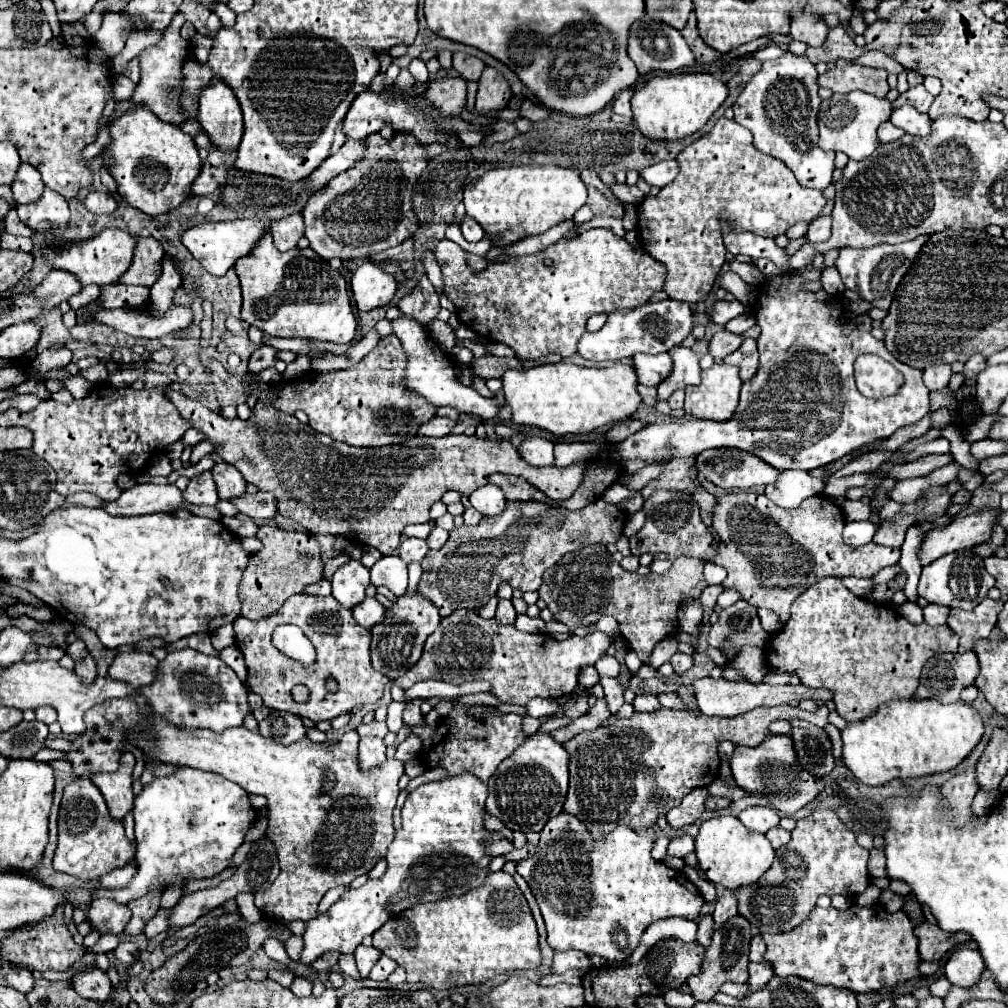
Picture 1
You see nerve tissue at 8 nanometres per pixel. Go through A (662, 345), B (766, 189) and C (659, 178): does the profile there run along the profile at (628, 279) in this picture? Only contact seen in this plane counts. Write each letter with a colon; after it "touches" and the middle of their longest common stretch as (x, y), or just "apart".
A: touches (628, 307)
B: touches (658, 262)
C: apart

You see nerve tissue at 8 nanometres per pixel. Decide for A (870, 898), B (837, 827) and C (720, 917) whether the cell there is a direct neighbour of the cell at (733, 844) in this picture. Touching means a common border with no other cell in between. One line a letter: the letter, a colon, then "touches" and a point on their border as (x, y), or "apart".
A: apart
B: touches (761, 874)
C: touches (729, 888)

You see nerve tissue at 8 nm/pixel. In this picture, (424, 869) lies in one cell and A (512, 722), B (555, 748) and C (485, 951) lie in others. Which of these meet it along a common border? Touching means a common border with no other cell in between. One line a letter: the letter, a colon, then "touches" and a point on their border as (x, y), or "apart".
A: touches (468, 772)
B: touches (486, 797)
C: touches (431, 901)

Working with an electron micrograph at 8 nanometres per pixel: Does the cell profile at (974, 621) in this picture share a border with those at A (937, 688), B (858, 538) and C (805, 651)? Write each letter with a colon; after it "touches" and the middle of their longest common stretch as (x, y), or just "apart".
A: touches (966, 651)
B: apart
C: touches (956, 634)

